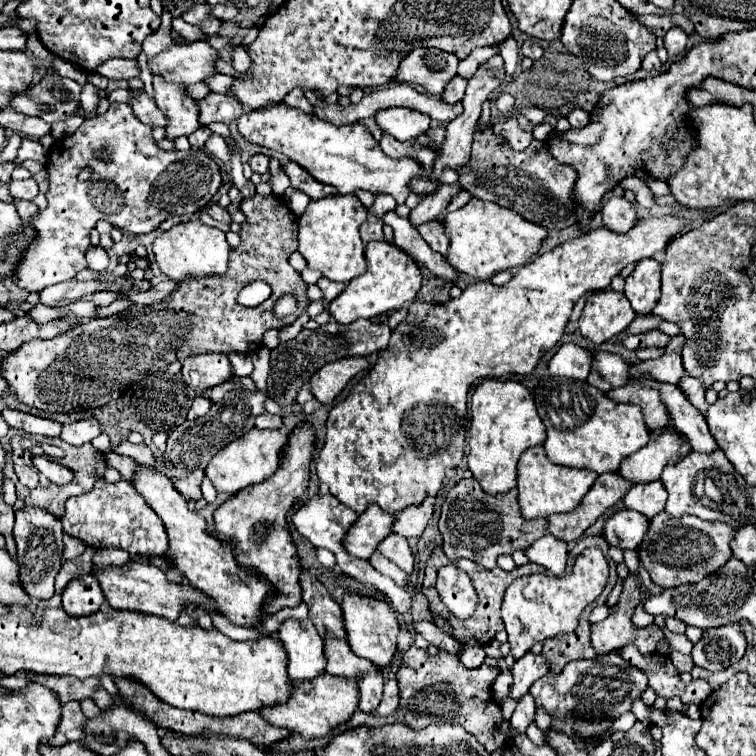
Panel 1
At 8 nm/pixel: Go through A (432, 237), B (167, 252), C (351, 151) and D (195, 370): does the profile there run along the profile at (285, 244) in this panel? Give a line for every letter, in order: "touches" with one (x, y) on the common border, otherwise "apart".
A: apart
B: touches (212, 275)
C: apart
D: touches (204, 353)

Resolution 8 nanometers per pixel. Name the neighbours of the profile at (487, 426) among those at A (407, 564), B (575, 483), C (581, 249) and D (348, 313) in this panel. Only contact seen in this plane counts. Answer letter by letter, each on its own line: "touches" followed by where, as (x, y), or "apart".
A: apart
B: touches (519, 458)
C: touches (467, 423)
D: apart

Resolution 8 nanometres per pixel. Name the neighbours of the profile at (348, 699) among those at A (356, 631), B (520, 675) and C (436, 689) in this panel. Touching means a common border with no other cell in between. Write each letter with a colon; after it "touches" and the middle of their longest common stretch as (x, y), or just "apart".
A: apart
B: apart
C: touches (327, 732)

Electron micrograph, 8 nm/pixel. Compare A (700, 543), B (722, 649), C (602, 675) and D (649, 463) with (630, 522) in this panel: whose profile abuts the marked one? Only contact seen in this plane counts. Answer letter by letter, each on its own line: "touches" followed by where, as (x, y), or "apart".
A: touches (645, 534)
B: apart
C: apart
D: apart

